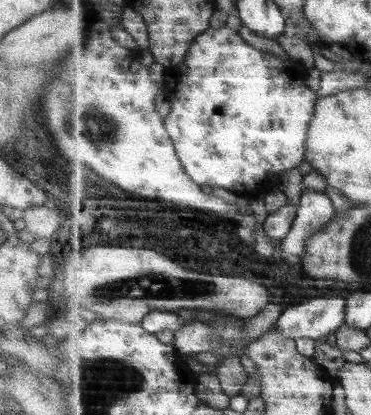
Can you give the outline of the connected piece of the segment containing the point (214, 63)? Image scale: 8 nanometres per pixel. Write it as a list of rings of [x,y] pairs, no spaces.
[[[225,26],[223,28],[214,29],[210,27],[205,33],[196,39],[193,44],[192,50],[189,52],[188,58],[183,64],[179,65],[176,69],[179,71],[175,75],[175,79],[179,83],[171,85],[171,91],[166,91],[166,95],[173,103],[173,111],[167,117],[169,121],[169,133],[172,135],[181,161],[185,163],[185,171],[189,171],[189,175],[193,177],[193,181],[197,185],[211,185],[211,187],[225,188],[225,190],[241,194],[241,195],[257,195],[267,194],[278,188],[282,182],[283,173],[297,169],[303,165],[307,159],[307,142],[311,127],[311,122],[316,114],[317,104],[320,99],[318,92],[313,91],[309,85],[305,84],[308,74],[300,63],[295,59],[288,56],[287,59],[279,58],[269,52],[263,52],[255,47],[249,45],[238,31],[230,29]]]

